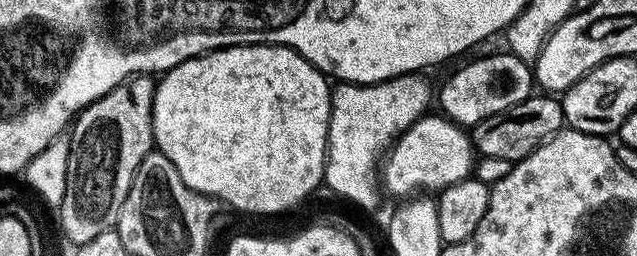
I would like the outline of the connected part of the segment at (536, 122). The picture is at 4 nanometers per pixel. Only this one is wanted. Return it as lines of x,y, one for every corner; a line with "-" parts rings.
531,96
520,104
512,104
512,108
504,112
496,112
496,116
488,116
488,120
480,120
480,124
476,124
469,131
475,151
483,158
493,156
513,164
524,160
524,156
540,148
564,126
561,101
554,96
542,97
546,98

